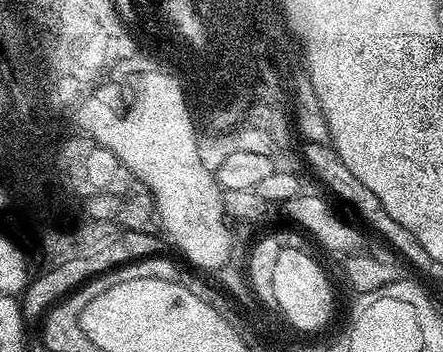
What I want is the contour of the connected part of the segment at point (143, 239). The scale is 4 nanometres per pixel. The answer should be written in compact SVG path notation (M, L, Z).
M117 230L102 236L93 247L92 245L85 246L84 251L80 252L77 258L72 258L66 265L41 270L41 275L33 283L31 280L23 288L22 314L25 324L32 325L36 322L39 324L45 318L48 308L55 307L65 295L72 294L78 287L83 287L89 279L95 279L103 272L125 267L127 263L136 263L140 259L151 259L159 252L156 251L160 247L161 236L159 234Z

